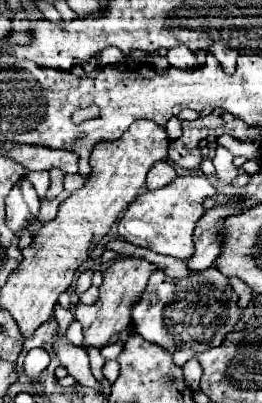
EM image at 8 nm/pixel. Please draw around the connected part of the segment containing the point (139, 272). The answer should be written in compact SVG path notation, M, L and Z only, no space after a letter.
M126 257L126 259L118 259L114 261L106 271L104 271L104 283L100 285L100 297L94 305L84 305L84 303L76 303L74 305L74 317L76 321L82 323L84 329L84 349L88 351L90 347L106 347L110 343L110 339L114 335L120 335L120 331L124 331L130 323L130 305L140 297L140 293L144 291L150 273L156 271L156 265L150 265L144 259L136 259L136 257Z

